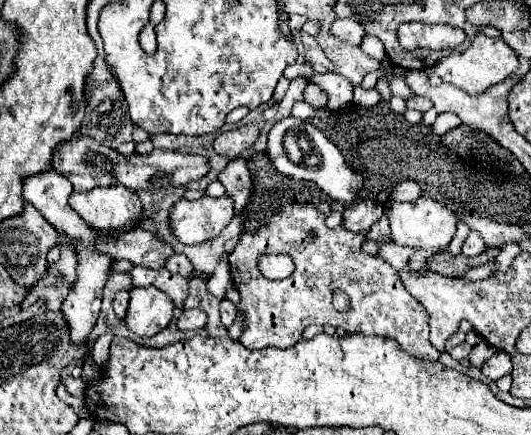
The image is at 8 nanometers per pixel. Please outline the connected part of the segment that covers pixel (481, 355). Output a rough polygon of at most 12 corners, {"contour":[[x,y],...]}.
{"contour":[[487,341],[473,347],[469,361],[473,367],[481,367],[495,349]]}

